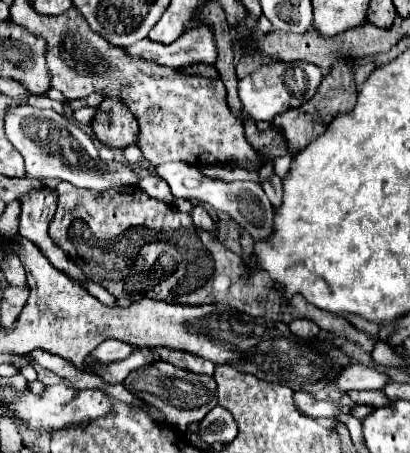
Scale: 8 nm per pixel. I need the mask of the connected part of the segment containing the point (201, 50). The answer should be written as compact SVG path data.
M201 25L187 35L181 35L171 45L161 45L149 39L143 39L131 47L127 47L131 55L141 55L149 61L155 61L159 65L173 65L177 69L185 65L215 65L217 59L217 47L213 41L213 33L209 25Z

